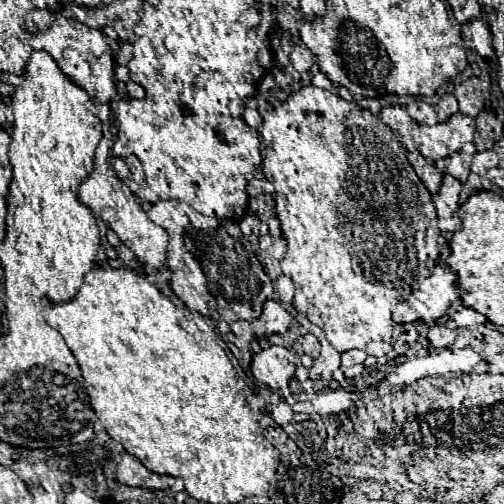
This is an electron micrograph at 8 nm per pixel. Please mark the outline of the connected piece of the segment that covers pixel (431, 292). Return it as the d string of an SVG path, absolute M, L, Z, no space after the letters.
M440 266L424 278L424 282L410 294L408 302L418 318L440 318L456 298L456 276Z

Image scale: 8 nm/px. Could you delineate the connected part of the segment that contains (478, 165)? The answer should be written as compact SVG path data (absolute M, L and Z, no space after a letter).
M486 148L486 150L482 150L482 152L476 152L476 154L468 160L468 166L470 166L472 172L480 174L480 172L484 172L484 170L488 168L490 162L496 162L496 154L494 154L490 148Z

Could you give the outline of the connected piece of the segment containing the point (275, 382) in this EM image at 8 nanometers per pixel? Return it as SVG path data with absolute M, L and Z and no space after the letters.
M274 344L256 354L252 362L252 374L260 384L268 386L270 390L276 390L276 394L286 396L288 392L280 392L280 390L288 390L286 384L294 376L296 366L298 366L298 358L284 346Z

